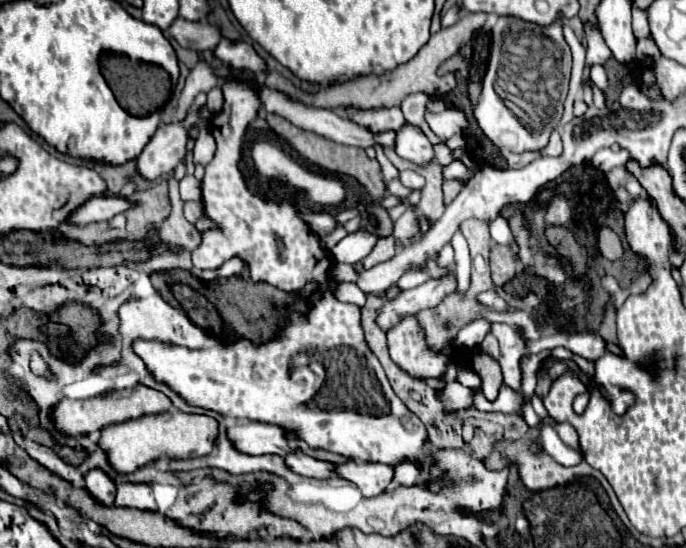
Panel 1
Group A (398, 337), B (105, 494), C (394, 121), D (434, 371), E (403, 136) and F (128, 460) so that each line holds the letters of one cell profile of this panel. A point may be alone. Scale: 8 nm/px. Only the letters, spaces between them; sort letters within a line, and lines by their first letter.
A D
B
C
E
F

